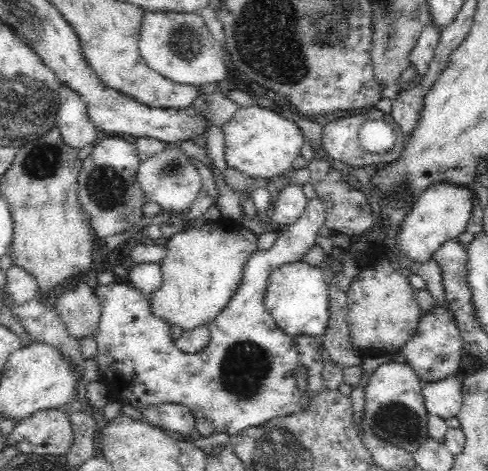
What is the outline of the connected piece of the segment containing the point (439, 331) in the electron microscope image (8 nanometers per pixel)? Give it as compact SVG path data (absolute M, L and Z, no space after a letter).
M436 303L426 312L423 312L418 322L417 332L401 349L406 357L405 363L415 372L424 383L432 383L450 376L460 376L465 370L466 359L463 355L463 339L459 332L454 313L447 305Z

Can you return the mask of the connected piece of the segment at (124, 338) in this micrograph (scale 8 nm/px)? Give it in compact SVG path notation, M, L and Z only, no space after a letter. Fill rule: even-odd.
M317 197L308 201L305 211L292 224L277 231L277 238L270 248L253 251L244 266L241 283L236 292L215 316L215 320L207 325L210 330L207 346L195 354L187 354L176 348L171 338L170 325L150 312L148 294L124 283L93 287L101 306L97 332L93 335L97 351L93 360L98 365L100 372L98 380L106 387L106 397L108 396L110 403L124 402L137 409L162 404L184 404L198 420L210 422L210 426L214 428L213 432L226 432L228 435L236 435L242 430L264 424L278 416L304 411L312 396L324 390L322 376L325 364L321 360L321 343L318 339L306 336L290 337L278 329L273 317L264 308L263 296L269 274L274 269L302 261L315 243L318 229L325 222L324 212L324 201L318 200ZM296 366L309 369L309 386L304 395L294 385L292 370Z

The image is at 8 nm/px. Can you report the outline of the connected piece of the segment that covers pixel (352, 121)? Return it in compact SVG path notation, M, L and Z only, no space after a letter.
M355 115L330 122L324 127L321 136L325 152L334 160L340 160L350 166L360 168L382 162L382 155L368 154L360 148L360 126L368 120L368 116Z

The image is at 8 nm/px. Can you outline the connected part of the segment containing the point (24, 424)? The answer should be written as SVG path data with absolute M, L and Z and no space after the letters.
M64 407L34 413L16 421L9 446L22 454L65 455L74 444L74 427Z

